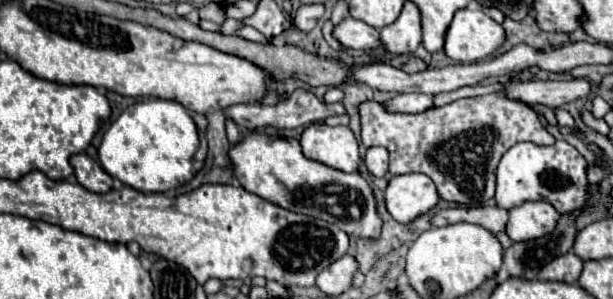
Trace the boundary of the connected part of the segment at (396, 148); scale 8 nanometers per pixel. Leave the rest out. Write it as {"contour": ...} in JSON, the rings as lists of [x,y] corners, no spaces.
{"contour":[[[488,94],[478,98],[464,98],[456,100],[442,108],[428,108],[422,114],[390,114],[384,110],[382,104],[370,100],[360,106],[362,118],[362,144],[366,148],[384,146],[390,152],[390,172],[392,174],[410,174],[422,172],[432,178],[436,190],[442,200],[456,202],[456,204],[482,204],[494,196],[494,180],[496,180],[496,166],[504,152],[518,142],[534,142],[534,144],[552,144],[554,136],[550,136],[544,126],[540,124],[536,112],[522,104],[510,102],[504,94]]]}

